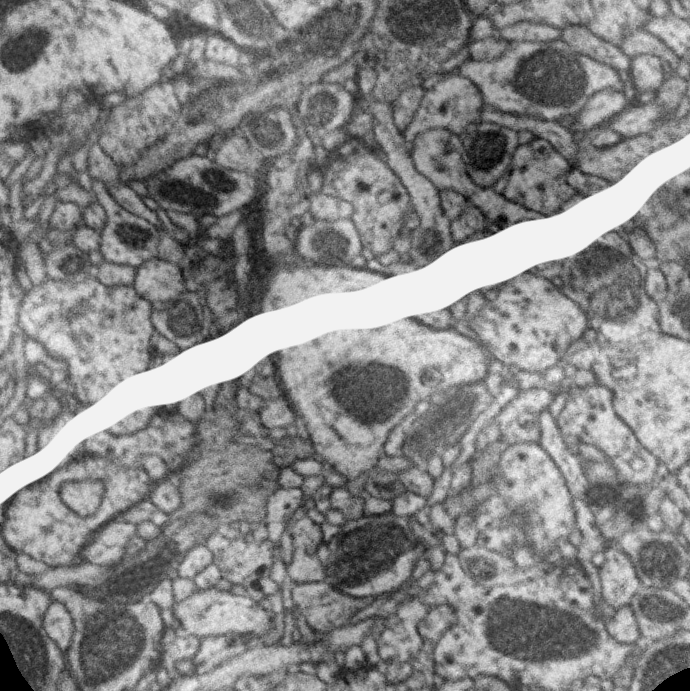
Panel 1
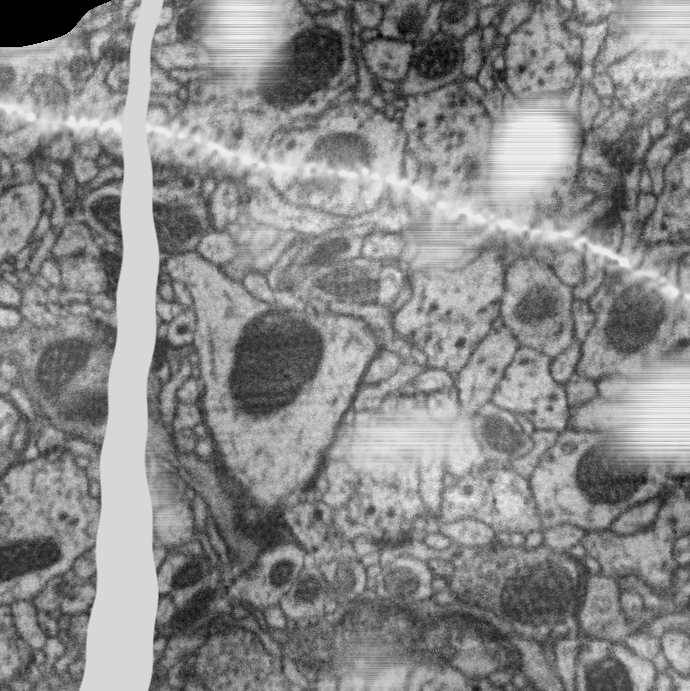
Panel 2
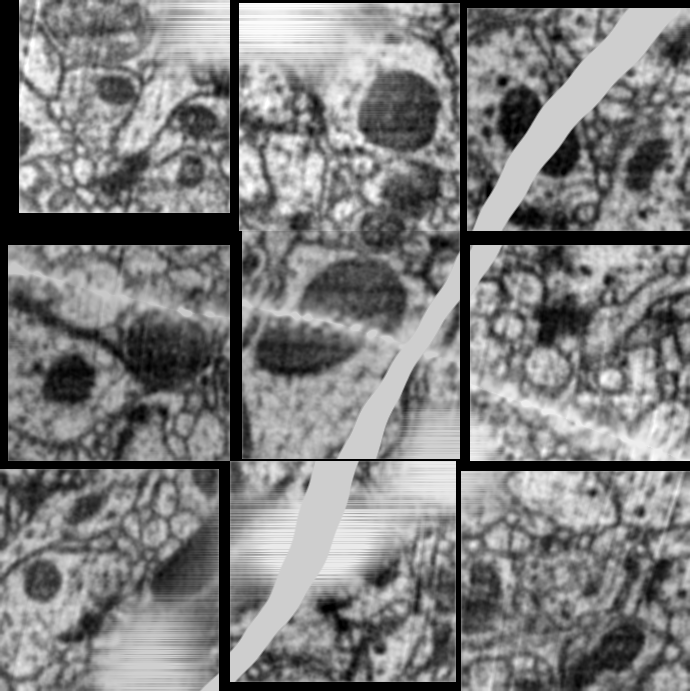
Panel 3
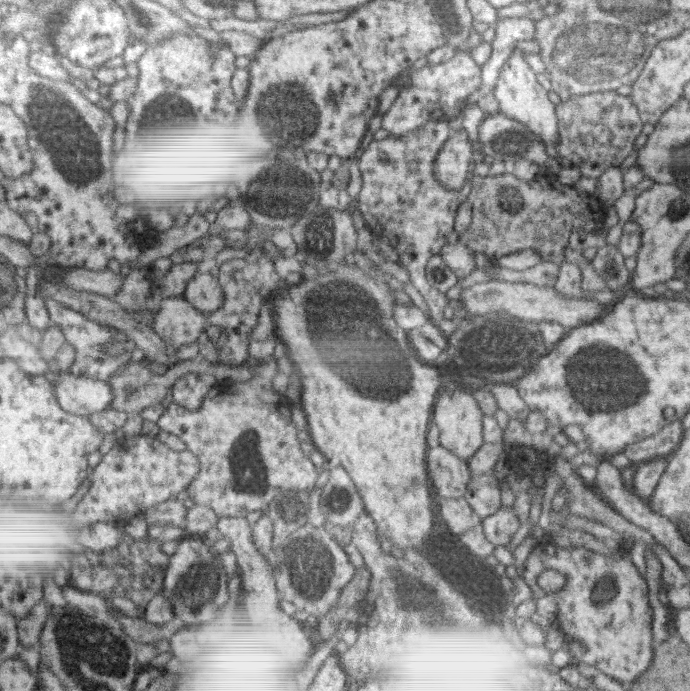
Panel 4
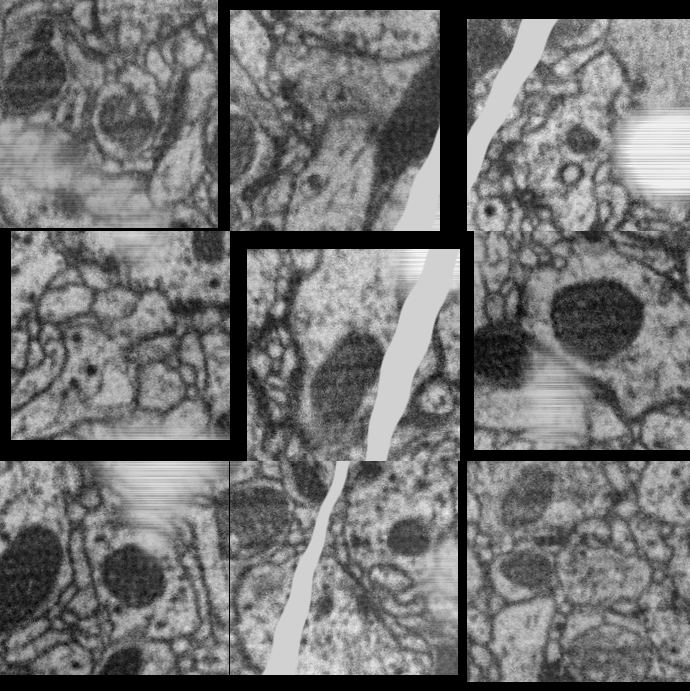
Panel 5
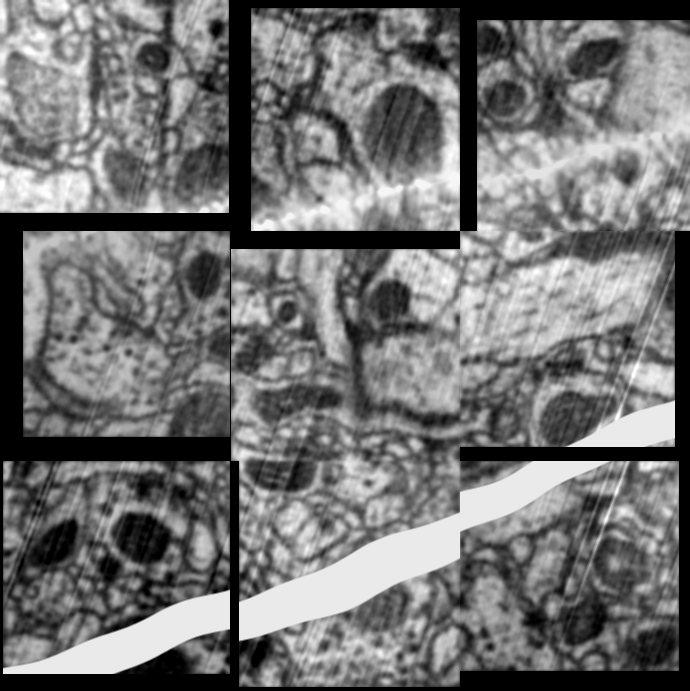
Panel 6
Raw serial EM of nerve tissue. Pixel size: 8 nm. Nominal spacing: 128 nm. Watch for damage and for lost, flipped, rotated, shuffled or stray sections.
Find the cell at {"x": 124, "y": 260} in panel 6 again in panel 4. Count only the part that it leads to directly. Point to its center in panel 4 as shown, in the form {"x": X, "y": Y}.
{"x": 509, "y": 31}

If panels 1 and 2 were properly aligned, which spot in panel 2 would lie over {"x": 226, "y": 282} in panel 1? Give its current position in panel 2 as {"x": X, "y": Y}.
{"x": 223, "y": 498}

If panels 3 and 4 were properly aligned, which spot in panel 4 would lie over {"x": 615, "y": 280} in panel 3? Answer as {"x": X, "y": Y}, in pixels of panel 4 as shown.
{"x": 105, "y": 256}

